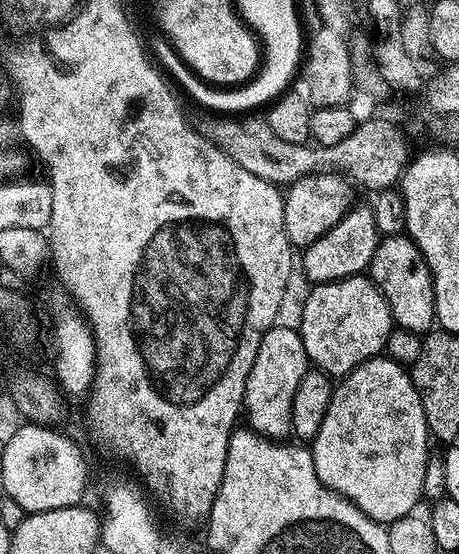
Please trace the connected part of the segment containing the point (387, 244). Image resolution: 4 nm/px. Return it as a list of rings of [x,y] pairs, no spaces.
[[[393,232],[382,237],[375,248],[375,256],[367,274],[387,300],[394,323],[400,329],[425,332],[434,325],[433,278],[417,253],[417,246],[407,236]]]

